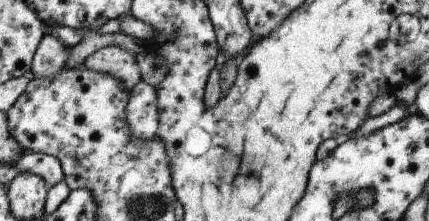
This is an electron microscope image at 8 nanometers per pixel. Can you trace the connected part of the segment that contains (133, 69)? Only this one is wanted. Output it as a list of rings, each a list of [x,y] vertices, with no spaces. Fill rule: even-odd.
[[[106,46],[93,52],[83,64],[89,70],[111,74],[119,78],[125,90],[132,88],[142,80],[135,55],[117,46]]]

